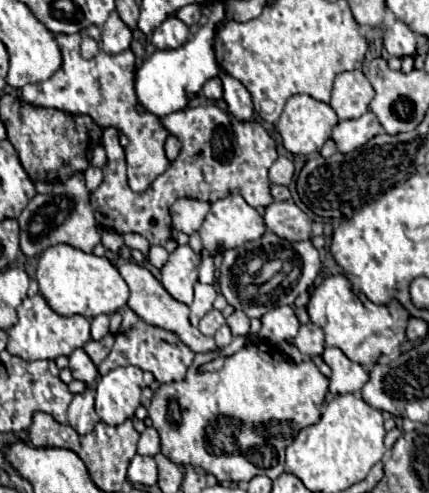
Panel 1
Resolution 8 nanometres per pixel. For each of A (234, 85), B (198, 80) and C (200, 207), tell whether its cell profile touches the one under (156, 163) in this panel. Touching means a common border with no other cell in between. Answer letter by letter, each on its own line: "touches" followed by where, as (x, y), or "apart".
A: apart
B: touches (134, 87)
C: apart

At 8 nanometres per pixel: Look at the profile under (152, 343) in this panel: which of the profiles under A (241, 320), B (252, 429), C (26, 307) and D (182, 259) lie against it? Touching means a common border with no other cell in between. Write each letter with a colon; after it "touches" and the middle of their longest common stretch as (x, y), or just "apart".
A: apart
B: touches (185, 375)
C: apart
D: apart

